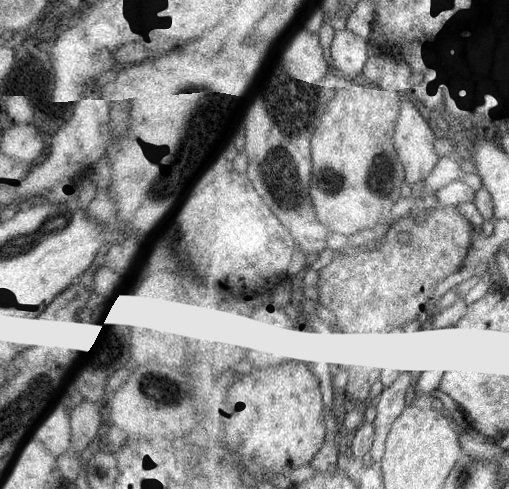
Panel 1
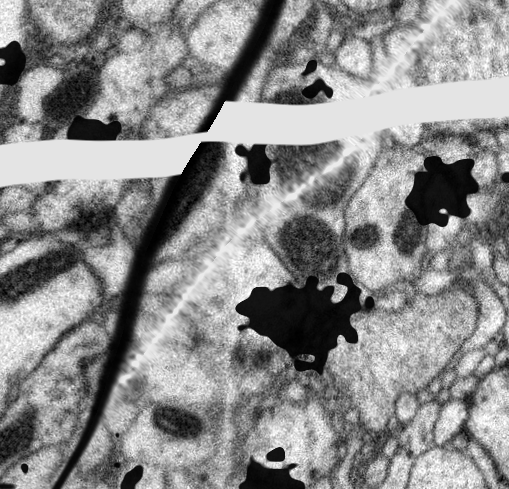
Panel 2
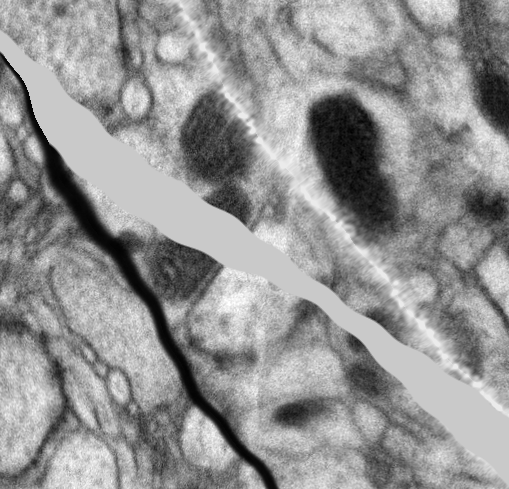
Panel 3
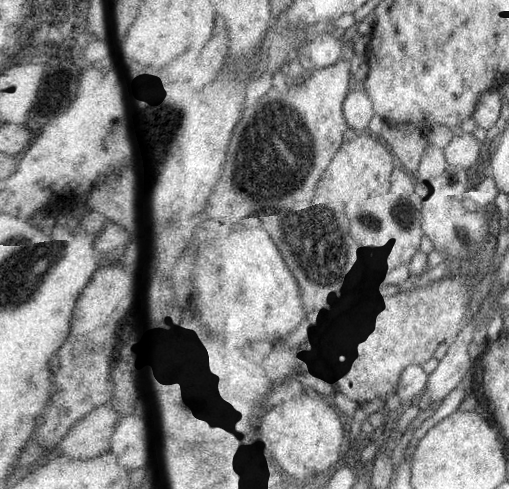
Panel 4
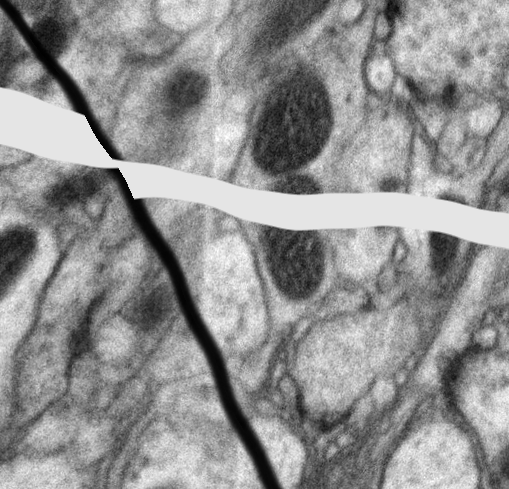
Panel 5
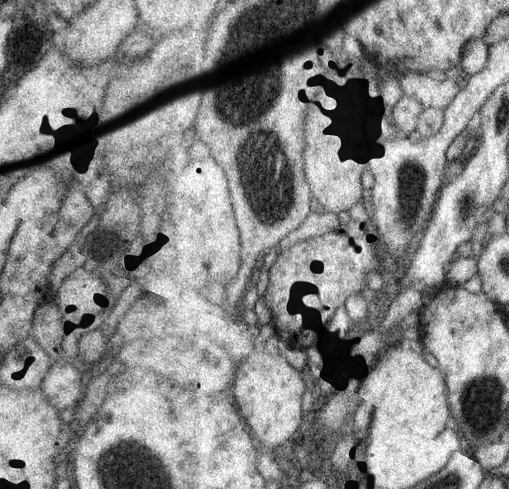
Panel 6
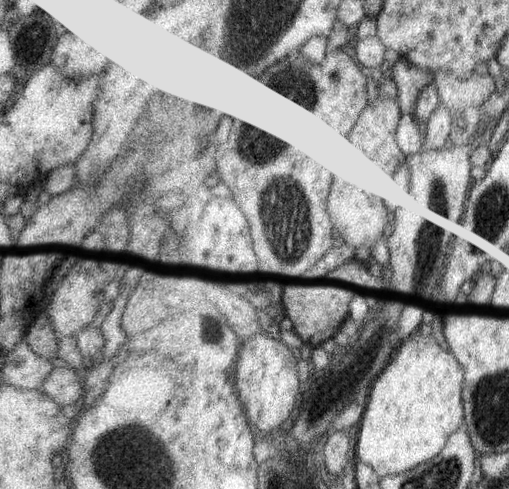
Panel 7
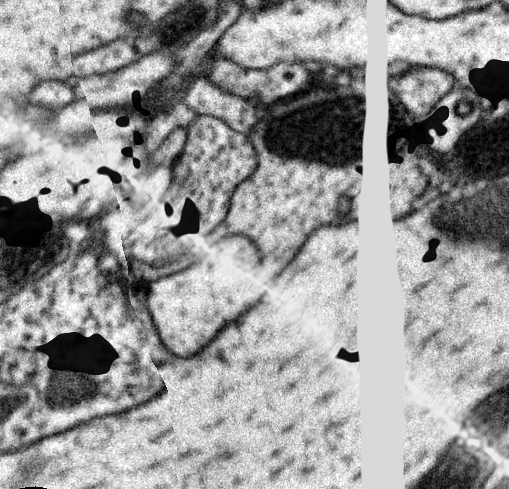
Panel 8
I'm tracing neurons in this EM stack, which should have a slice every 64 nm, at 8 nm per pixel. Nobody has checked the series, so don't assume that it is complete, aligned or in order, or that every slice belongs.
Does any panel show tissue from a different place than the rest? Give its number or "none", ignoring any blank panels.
8

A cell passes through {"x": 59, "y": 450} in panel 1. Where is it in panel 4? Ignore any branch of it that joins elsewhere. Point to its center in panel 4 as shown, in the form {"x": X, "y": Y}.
{"x": 132, "y": 443}

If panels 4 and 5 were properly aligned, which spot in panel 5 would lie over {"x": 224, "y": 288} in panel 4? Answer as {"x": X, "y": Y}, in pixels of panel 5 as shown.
{"x": 200, "y": 298}

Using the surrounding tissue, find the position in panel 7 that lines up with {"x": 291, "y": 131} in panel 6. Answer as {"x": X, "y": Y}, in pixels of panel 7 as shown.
{"x": 311, "y": 171}

